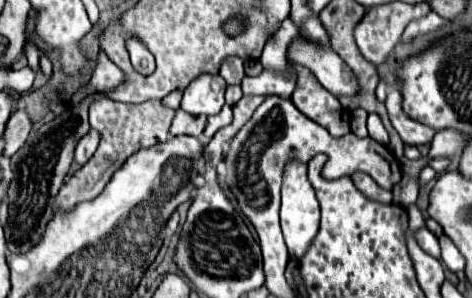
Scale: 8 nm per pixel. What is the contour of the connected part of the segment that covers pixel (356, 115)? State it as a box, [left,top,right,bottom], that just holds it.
[351,108,368,138]

